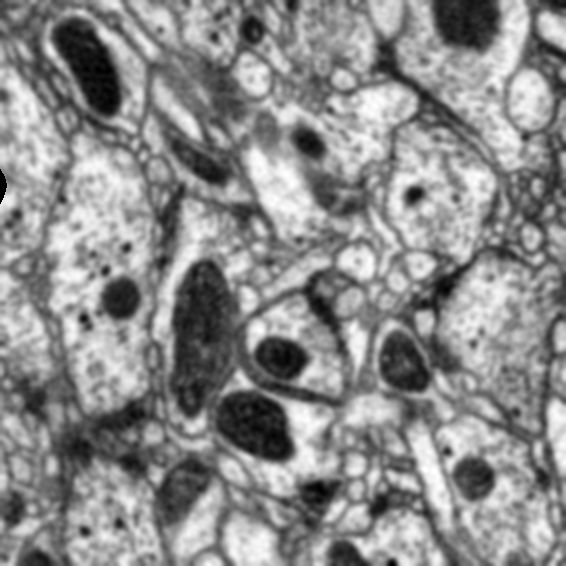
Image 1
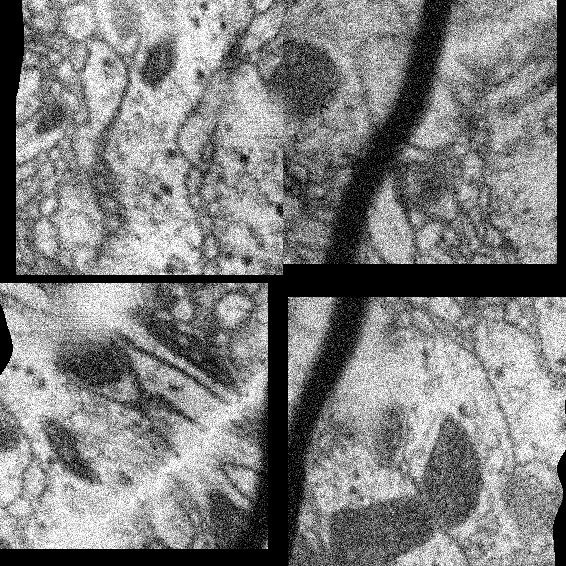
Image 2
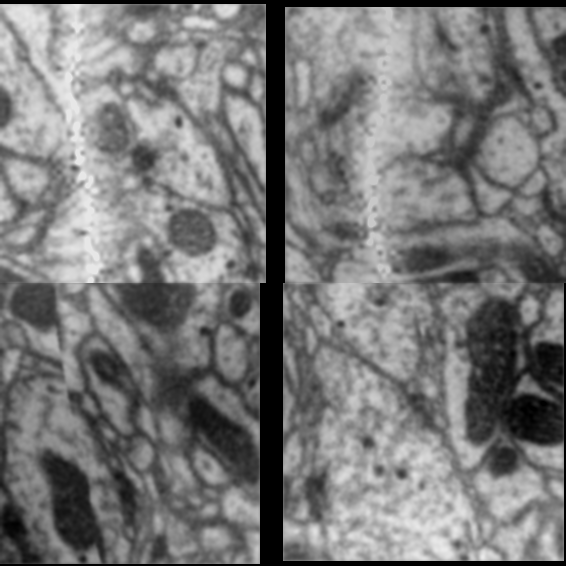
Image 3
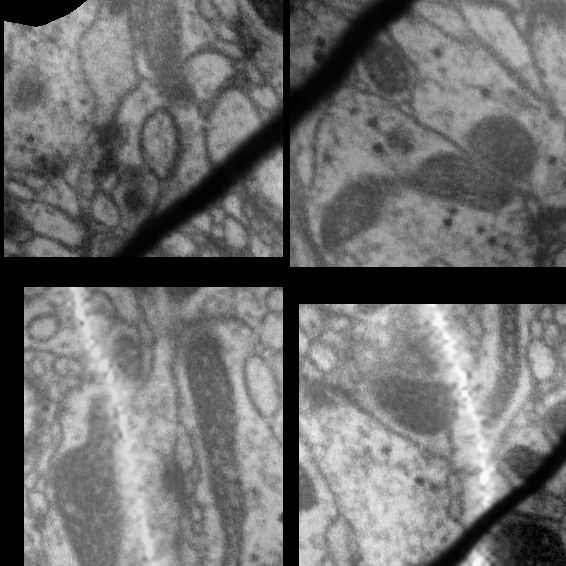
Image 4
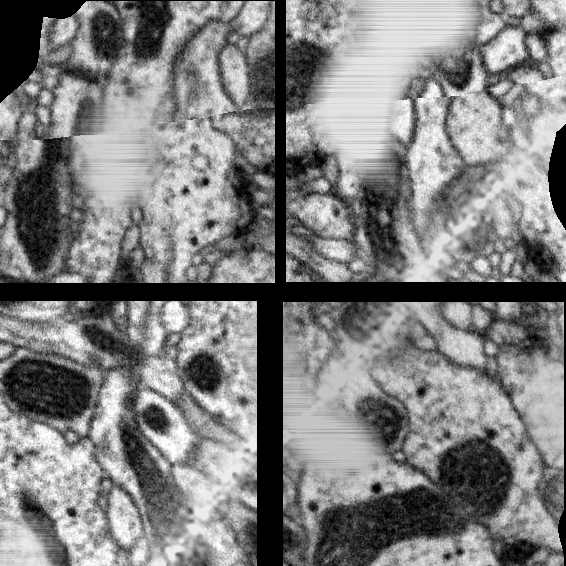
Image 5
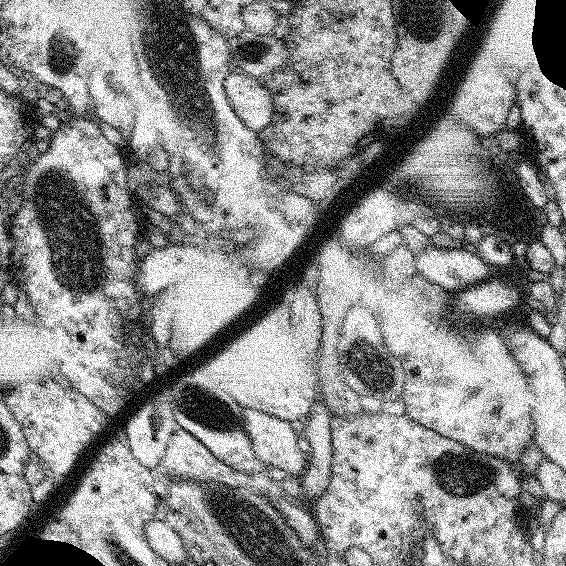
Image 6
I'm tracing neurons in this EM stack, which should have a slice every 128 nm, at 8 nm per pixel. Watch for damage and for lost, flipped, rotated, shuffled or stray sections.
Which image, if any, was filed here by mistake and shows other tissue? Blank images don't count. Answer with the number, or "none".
none

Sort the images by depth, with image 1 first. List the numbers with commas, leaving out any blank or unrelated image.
1, 3, 6, 4, 5, 2

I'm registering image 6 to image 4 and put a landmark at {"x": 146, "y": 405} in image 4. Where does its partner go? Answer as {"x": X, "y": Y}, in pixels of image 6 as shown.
{"x": 117, "y": 105}

